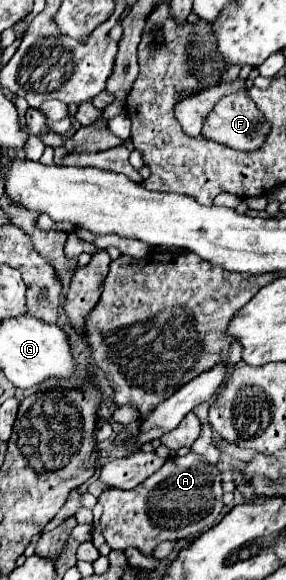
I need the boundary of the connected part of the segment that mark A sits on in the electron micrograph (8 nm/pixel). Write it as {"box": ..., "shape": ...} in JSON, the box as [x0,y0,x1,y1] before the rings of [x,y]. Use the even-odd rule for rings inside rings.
{"box":[99,453,223,555],"shape":[[[189,453],[185,457],[171,457],[157,473],[153,473],[149,479],[145,479],[141,485],[137,485],[131,491],[123,489],[109,489],[99,497],[99,503],[103,505],[101,515],[101,531],[105,541],[111,549],[127,549],[135,547],[143,555],[151,555],[153,549],[161,541],[179,541],[187,537],[197,537],[211,529],[217,521],[217,517],[223,511],[223,487],[221,487],[221,473],[215,465],[209,465],[203,461],[203,457]]]}

